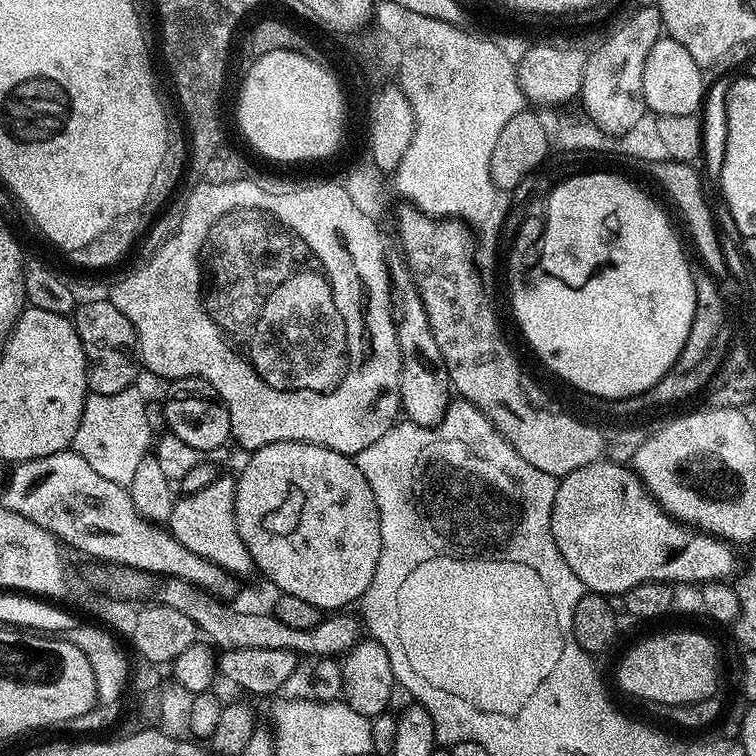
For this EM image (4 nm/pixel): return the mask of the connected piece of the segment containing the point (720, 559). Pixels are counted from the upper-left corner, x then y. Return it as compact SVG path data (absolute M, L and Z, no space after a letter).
M609 458L559 477L552 533L570 570L593 593L623 594L651 580L720 582L732 572L733 549L725 541L673 520L628 464L615 464Z

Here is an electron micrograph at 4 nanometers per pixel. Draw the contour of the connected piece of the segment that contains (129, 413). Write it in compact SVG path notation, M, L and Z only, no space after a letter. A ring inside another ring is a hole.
M133 386L119 394L90 394L84 399L82 418L78 430L70 445L71 451L77 452L90 467L98 470L102 478L110 478L115 484L128 485L138 471L138 462L149 455L148 448L154 440L150 425L146 423L148 400Z

